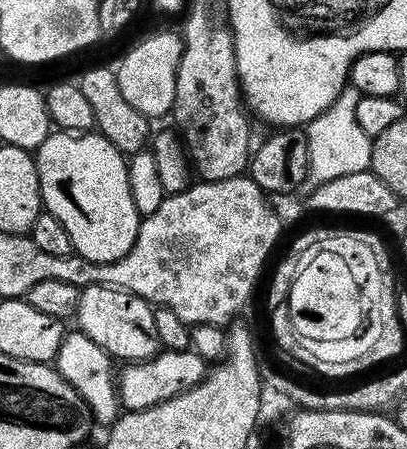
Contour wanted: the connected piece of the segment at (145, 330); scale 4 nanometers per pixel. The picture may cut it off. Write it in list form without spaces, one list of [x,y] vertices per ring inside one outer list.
[[[84,286],[79,291],[79,303],[75,309],[74,321],[78,329],[82,330],[85,336],[89,336],[89,340],[93,340],[93,344],[100,346],[103,351],[111,355],[112,359],[119,361],[120,358],[120,363],[130,364],[144,362],[146,358],[158,354],[161,349],[157,340],[157,328],[153,325],[154,315],[152,303],[135,294],[115,290],[112,286]]]

